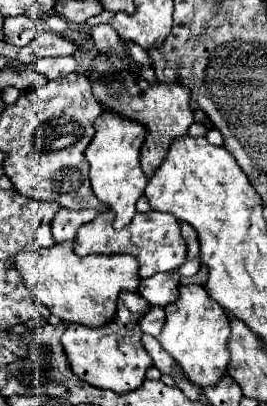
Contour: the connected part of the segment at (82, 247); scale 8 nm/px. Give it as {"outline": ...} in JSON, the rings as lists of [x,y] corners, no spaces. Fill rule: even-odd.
{"outline":[[[101,212],[93,222],[87,222],[79,228],[75,236],[75,254],[89,256],[89,254],[133,254],[139,260],[139,276],[149,278],[157,272],[169,272],[183,264],[187,258],[187,244],[181,236],[181,226],[171,214],[163,212],[137,212],[131,224],[123,230],[113,228],[113,212]]]}

